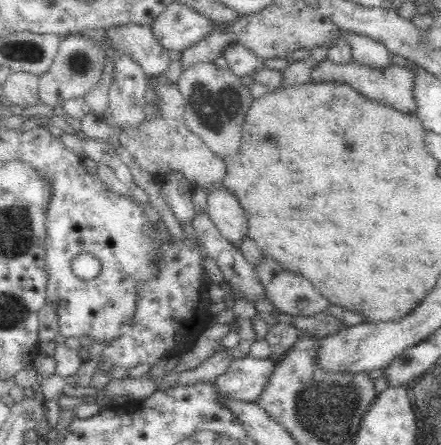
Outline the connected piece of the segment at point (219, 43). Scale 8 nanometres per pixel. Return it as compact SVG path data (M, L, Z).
M212 31L195 45L185 48L183 51L175 52L174 56L179 60L180 68L184 71L194 64L213 62L215 58L218 58L221 50L232 42L235 42L232 36L222 31Z

